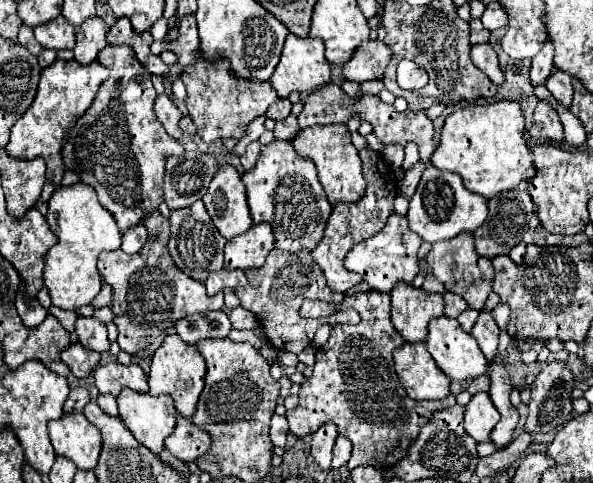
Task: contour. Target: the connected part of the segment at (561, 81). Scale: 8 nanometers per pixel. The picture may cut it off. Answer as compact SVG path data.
M557 68L549 74L547 82L545 82L547 90L551 92L551 96L559 102L569 106L571 104L571 96L573 96L573 86L571 86L571 76L559 72Z

